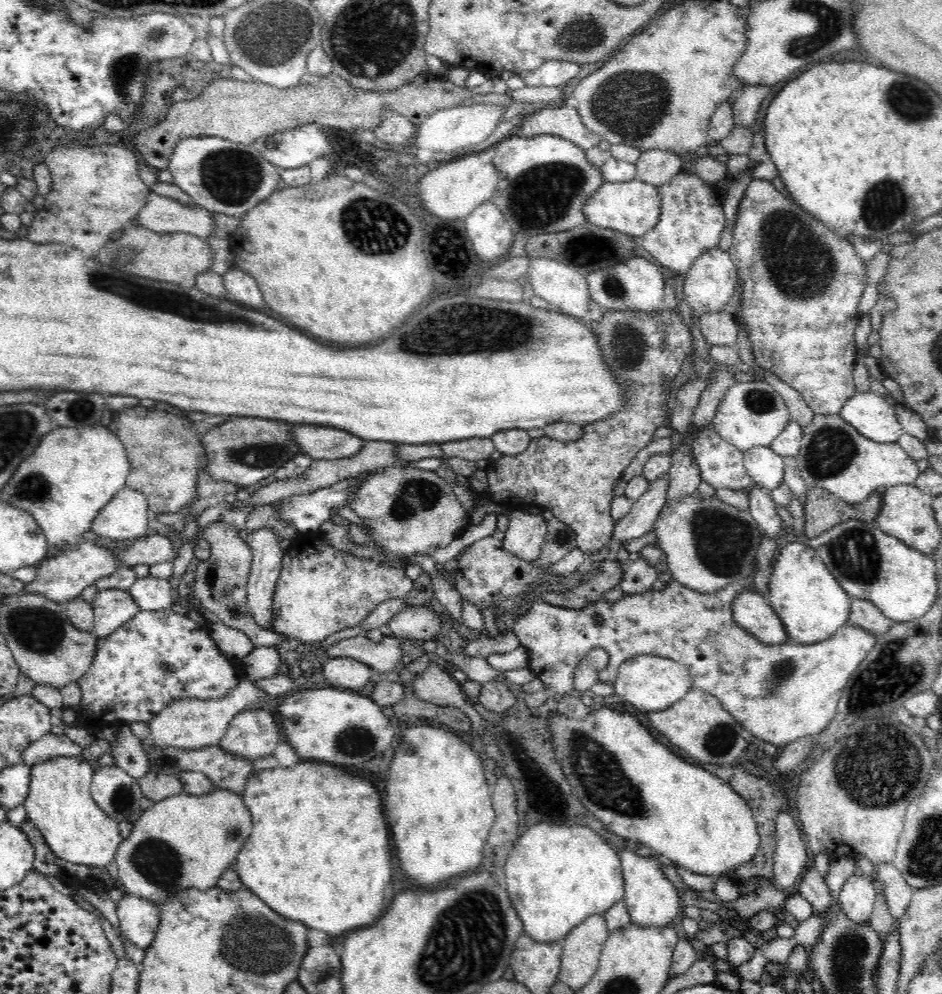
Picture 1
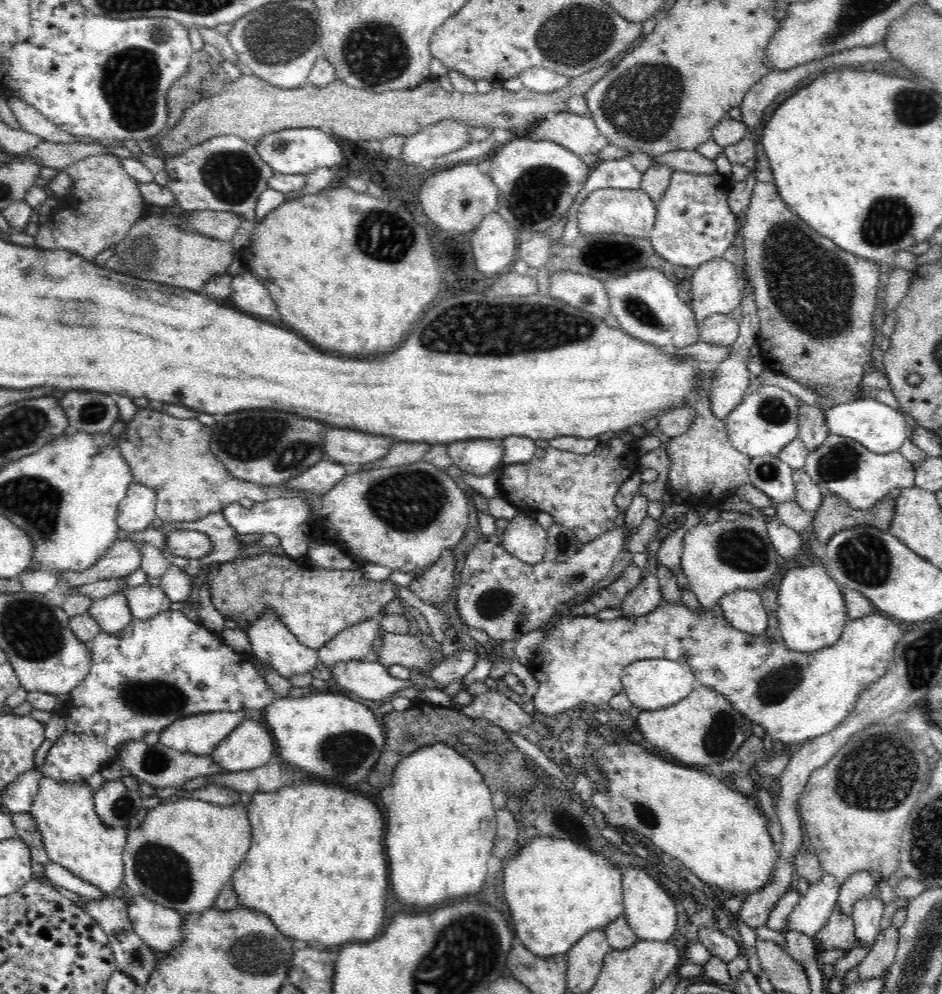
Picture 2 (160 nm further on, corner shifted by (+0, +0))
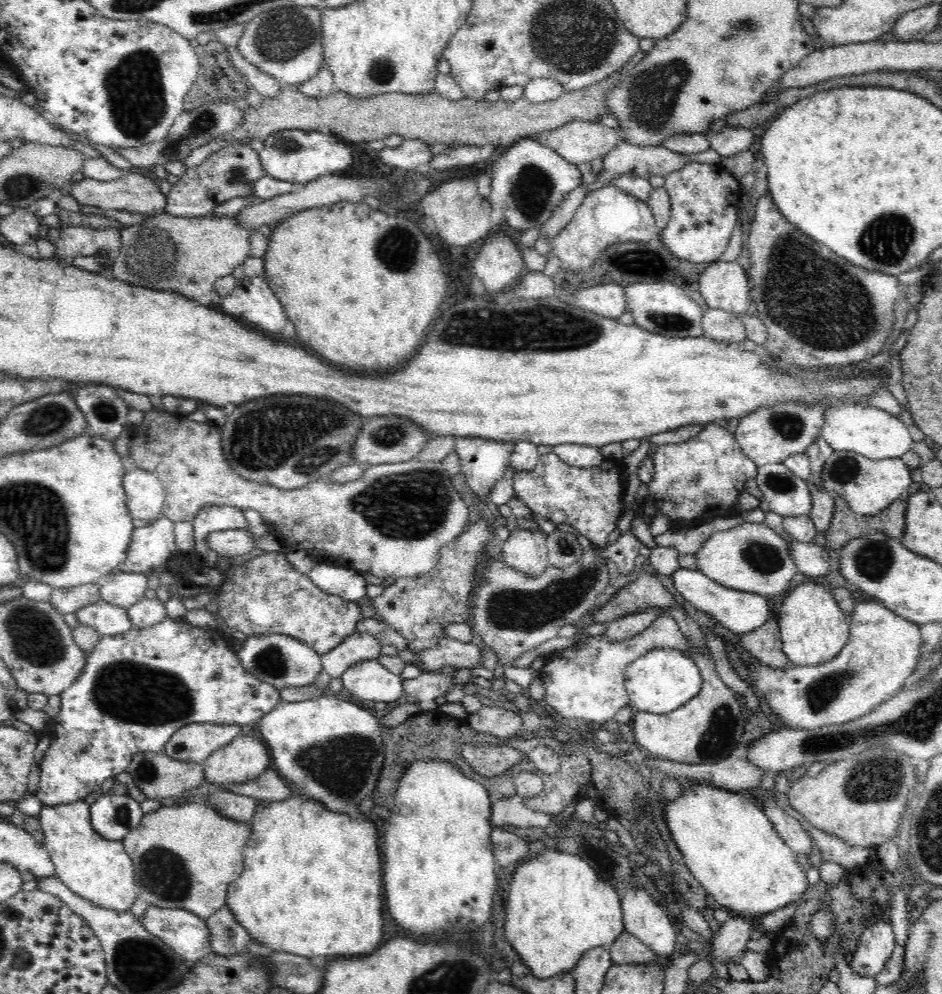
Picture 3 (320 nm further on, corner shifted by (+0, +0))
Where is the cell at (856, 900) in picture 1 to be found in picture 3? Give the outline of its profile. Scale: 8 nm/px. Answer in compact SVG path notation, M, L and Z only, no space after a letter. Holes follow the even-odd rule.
M875 923L860 934L858 948L849 963L861 978L875 978L884 970L896 946L894 930L888 923Z

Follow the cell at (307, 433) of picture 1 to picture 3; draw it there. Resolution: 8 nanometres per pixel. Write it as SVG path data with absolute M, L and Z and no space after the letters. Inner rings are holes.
M400 415L368 417L352 448L352 460L368 466L408 462L416 459L432 438L434 437L429 432L422 430L416 421L412 422L408 417L400 417Z

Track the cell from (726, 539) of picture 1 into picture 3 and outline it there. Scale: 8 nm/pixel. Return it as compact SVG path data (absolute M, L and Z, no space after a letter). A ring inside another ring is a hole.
M764 521L762 523L742 523L725 531L714 533L694 555L697 569L712 581L729 589L759 594L760 596L780 596L790 588L790 582L798 567L788 549L788 542Z

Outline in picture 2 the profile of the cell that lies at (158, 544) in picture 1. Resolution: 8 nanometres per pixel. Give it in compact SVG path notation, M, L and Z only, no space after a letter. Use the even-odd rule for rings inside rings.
M172 530L166 535L166 551L171 554L170 559L184 562L187 559L200 559L210 556L214 550L214 543L208 534L198 530Z

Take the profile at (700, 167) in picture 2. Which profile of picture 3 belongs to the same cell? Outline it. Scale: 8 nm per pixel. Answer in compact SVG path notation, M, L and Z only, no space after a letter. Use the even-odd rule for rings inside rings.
M620 140L614 150L605 154L603 168L597 175L592 175L594 182L586 184L586 187L588 192L598 190L612 184L612 180L620 174L646 179L650 176L665 177L688 162L684 154L668 150L662 145L638 146Z

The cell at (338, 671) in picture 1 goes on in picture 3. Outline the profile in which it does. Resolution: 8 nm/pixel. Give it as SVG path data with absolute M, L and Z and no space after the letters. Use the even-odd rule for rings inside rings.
M370 659L354 664L341 676L343 687L354 696L395 704L403 694L403 679L382 665L381 659Z

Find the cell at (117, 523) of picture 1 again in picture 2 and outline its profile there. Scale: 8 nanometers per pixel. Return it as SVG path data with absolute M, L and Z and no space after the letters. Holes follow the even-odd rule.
M133 480L129 484L126 499L118 508L118 530L126 530L129 534L143 531L154 520L156 506L156 491Z

